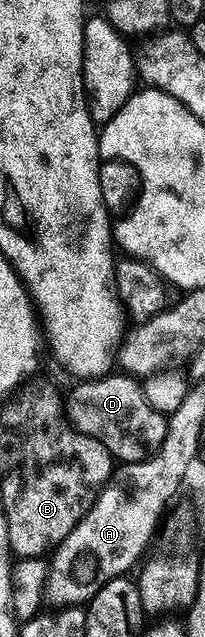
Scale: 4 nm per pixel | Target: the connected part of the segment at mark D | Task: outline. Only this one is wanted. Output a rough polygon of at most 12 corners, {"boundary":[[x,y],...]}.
{"boundary":[[124,372],[76,383],[69,422],[118,463],[163,444],[166,415]]}

